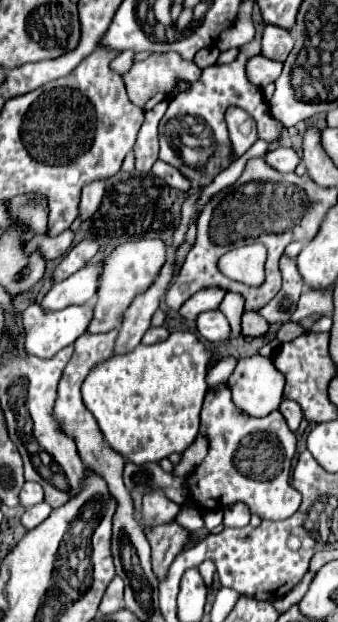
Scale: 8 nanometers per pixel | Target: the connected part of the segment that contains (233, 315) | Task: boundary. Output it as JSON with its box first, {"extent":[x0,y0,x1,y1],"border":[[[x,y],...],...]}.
{"extent":[218,293,244,339],"border":[[[226,293],[226,297],[222,299],[218,309],[226,315],[226,319],[228,319],[230,327],[232,327],[230,337],[232,339],[240,337],[240,315],[244,313],[244,297],[240,297],[240,293]]]}

